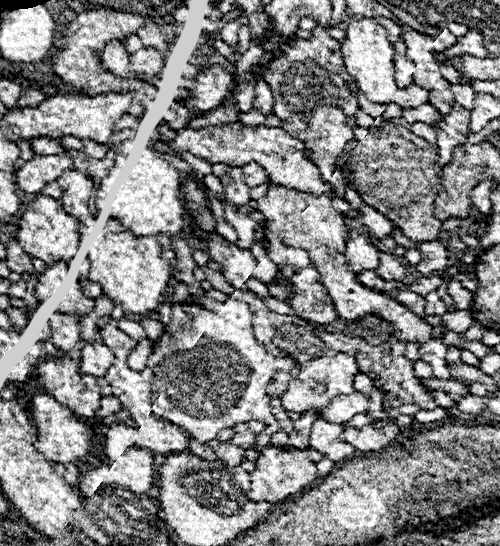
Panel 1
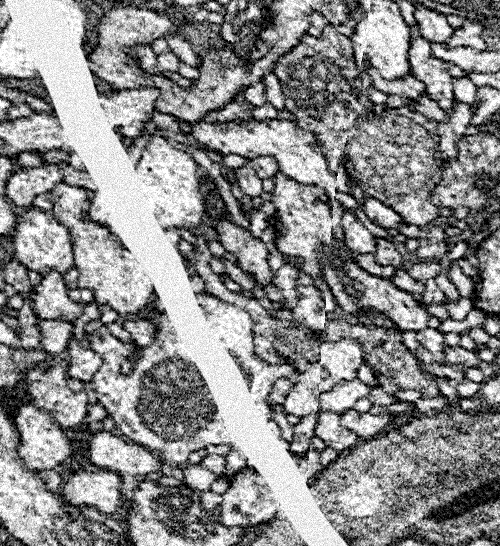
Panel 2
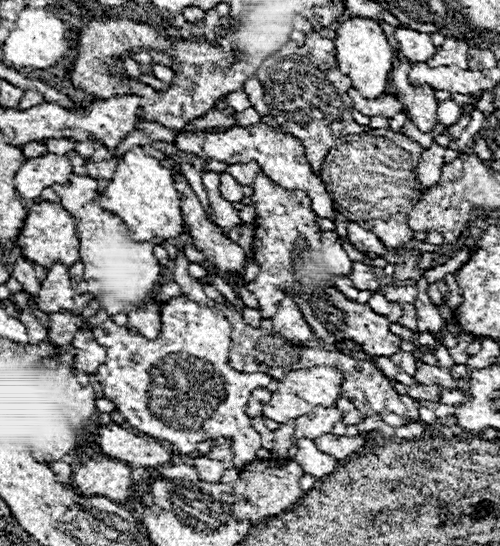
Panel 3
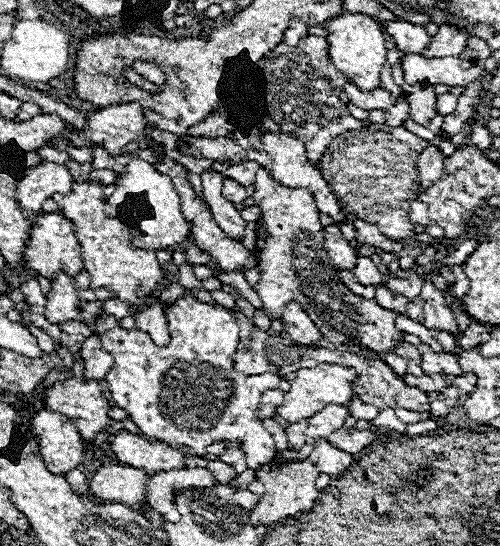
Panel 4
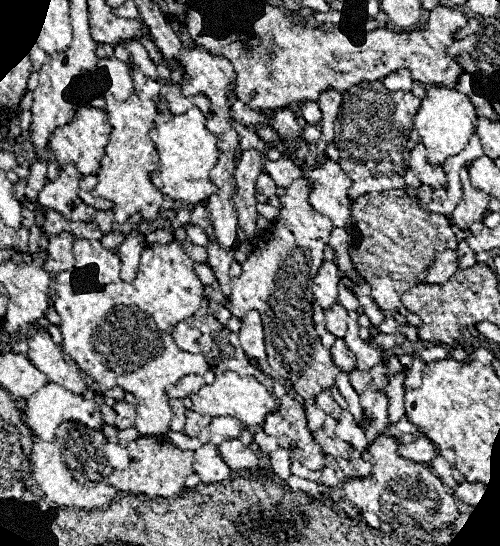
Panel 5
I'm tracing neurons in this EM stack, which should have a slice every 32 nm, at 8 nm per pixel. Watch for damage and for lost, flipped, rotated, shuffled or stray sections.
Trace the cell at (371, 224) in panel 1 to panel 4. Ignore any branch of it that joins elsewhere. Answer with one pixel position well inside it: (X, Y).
(369, 234)

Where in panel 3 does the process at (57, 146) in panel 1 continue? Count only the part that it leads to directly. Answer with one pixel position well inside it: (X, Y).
(32, 150)

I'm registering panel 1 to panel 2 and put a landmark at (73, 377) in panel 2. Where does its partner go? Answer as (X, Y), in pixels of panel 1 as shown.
(86, 372)

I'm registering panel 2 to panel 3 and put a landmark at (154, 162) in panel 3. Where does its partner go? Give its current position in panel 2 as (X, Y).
(177, 155)

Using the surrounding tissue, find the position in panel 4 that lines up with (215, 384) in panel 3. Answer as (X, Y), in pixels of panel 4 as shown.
(225, 386)

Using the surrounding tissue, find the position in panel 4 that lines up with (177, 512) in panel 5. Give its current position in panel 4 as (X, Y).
(326, 518)

